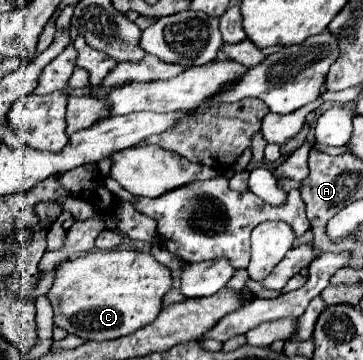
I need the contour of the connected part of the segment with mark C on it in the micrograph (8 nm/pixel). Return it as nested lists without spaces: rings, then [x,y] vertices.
[[[98,250],[86,252],[76,260],[64,262],[56,270],[54,286],[48,296],[54,306],[54,322],[56,326],[76,334],[84,340],[112,340],[124,334],[132,334],[142,326],[150,324],[164,308],[164,294],[172,288],[172,272],[162,266],[150,252],[140,250]]]

